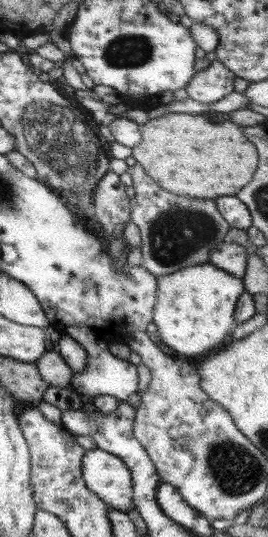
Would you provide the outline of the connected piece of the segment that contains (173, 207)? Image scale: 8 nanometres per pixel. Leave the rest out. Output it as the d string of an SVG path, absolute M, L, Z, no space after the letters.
M139 164L126 169L133 180L135 197L130 199L130 220L139 228L143 261L157 277L201 263L210 263L211 250L225 241L230 225L214 201L177 197L163 191Z

